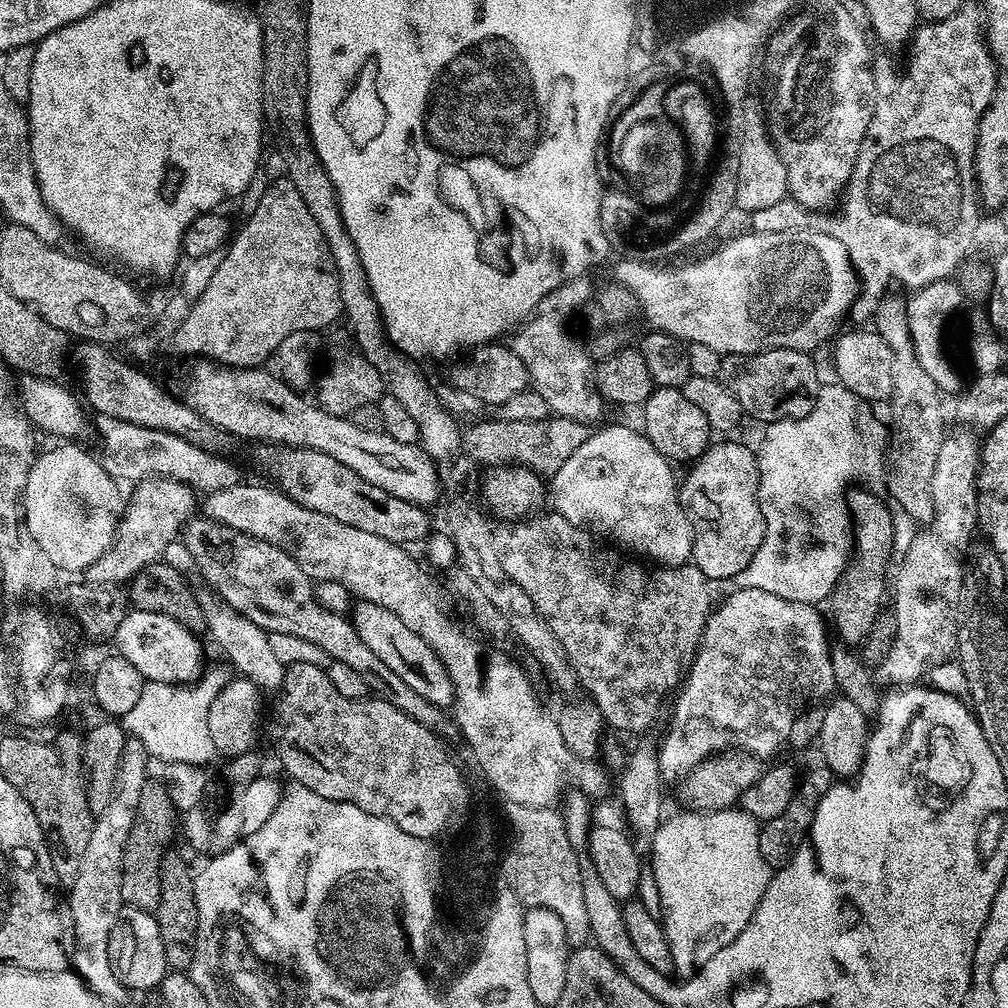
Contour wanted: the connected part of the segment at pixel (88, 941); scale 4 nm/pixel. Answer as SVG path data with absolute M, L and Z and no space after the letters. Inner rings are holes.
M135 738L129 739L125 743L122 762L114 778L114 790L110 790L110 806L106 806L106 810L95 813L90 830L90 842L84 851L78 869L78 878L74 878L69 891L72 893L67 893L66 896L70 914L74 918L71 967L77 976L84 979L89 990L104 1000L113 1002L129 999L130 996L128 989L122 986L122 982L114 978L114 970L110 966L110 930L114 930L114 922L120 917L120 910L124 904L122 858L126 850L126 838L130 838L130 826L134 826L138 798L142 798L150 780L148 763L150 757L140 741Z

